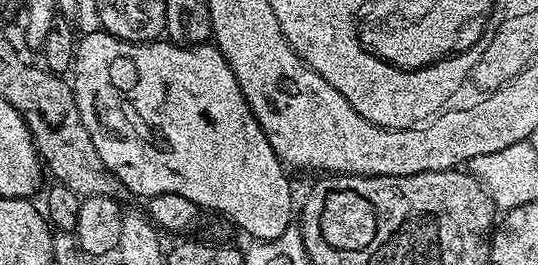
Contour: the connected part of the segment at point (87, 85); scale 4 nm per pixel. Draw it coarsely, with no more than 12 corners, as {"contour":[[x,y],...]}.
{"contour":[[77,41],[76,110],[141,198],[254,242],[282,159],[213,43]]}

